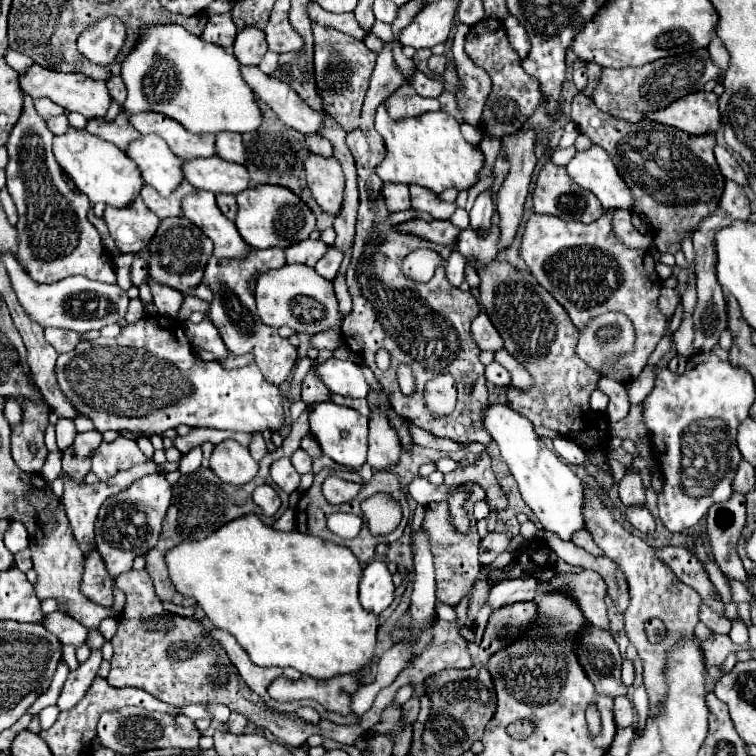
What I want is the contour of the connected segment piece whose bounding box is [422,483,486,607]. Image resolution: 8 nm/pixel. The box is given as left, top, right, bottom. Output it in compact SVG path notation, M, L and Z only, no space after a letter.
M466 483L466 489L470 491L470 495L466 497L464 501L464 509L468 511L470 515L470 521L472 521L472 527L470 527L470 533L468 535L458 535L450 521L448 521L448 503L446 501L440 501L440 503L430 503L426 505L426 517L424 517L424 531L428 533L428 543L430 543L430 551L432 551L432 557L434 557L434 565L436 565L436 581L438 581L438 601L444 603L444 605L456 605L472 587L472 581L476 579L478 571L480 571L479 563L479 544L480 536L476 533L476 521L474 521L474 515L472 515L472 509L474 509L474 503L476 501L482 501L486 499L486 493L480 485L474 485L474 483Z

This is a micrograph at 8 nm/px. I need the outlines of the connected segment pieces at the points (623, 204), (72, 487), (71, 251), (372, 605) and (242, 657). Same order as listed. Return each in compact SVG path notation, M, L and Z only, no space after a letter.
M592 145L588 151L576 153L566 169L580 187L592 191L600 199L606 211L634 209L634 197L630 189L602 147Z
M140 463L138 467L132 467L130 471L122 471L118 475L114 475L112 479L108 481L102 481L102 483L96 483L96 485L76 485L70 481L70 477L66 477L64 473L60 475L64 479L64 495L62 495L62 503L66 507L66 515L70 519L70 525L72 525L72 531L74 531L74 537L84 553L84 557L90 555L90 551L96 549L96 543L94 543L94 521L96 521L96 513L100 509L100 505L104 503L104 499L124 491L126 487L130 487L130 483L134 483L136 479L140 479L142 475L148 475L148 473L160 473L160 465L156 463Z
M24 95L24 109L10 131L6 149L8 149L8 165L6 165L6 177L8 177L8 191L18 207L20 221L16 225L18 235L20 235L20 249L18 249L18 261L20 265L30 273L30 277L36 283L56 283L60 279L66 279L70 275L84 275L94 281L102 283L116 283L116 273L114 265L110 259L110 253L104 251L102 237L98 229L88 221L88 211L90 211L90 201L82 193L72 193L68 183L64 181L58 161L54 159L52 153L52 139L54 135L46 127L46 121L36 113L34 109L34 99L30 95Z
M374 559L366 565L362 583L360 583L360 603L366 611L380 615L394 601L394 583L392 573L384 561Z
M212 629L210 631L214 635L214 639L218 639L222 643L222 647L226 649L230 661L236 665L236 669L240 671L240 677L246 681L246 685L258 693L272 709L276 711L284 711L284 713L292 713L296 711L298 707L306 705L306 707L312 707L316 709L320 715L326 713L326 709L318 703L318 701L312 701L312 699L300 699L300 701L288 701L288 703L278 703L276 699L272 699L266 691L268 691L268 685L274 681L274 679L280 679L280 677L286 677L286 679L300 679L302 673L300 671L294 671L294 669L280 669L280 667L270 667L270 669L264 669L264 667L258 667L250 661L248 653L238 645L238 641L234 639L234 635L230 635L228 631L222 631L222 629Z

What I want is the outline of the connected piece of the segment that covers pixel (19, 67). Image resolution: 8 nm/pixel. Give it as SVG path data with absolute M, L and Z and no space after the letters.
M8 49L8 53L6 53L6 61L10 63L12 69L18 71L18 75L24 75L34 65L34 61L30 57L26 57L26 55L18 53L18 51L12 51L12 49Z

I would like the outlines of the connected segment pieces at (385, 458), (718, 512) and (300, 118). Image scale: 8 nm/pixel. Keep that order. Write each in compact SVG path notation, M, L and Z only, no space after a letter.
M370 391L366 397L372 419L370 419L370 449L368 449L368 465L374 469L388 469L400 461L402 455L402 443L396 435L396 431L390 427L386 419L386 409L390 407L390 399L384 391L376 393Z
M734 493L726 503L714 503L706 517L710 547L716 565L732 579L746 581L742 561L736 553L736 541L746 525L746 499L742 493Z
M242 67L242 77L252 87L256 97L264 101L274 113L292 129L302 135L316 135L324 129L324 117L320 111L308 107L286 83L270 79L258 67Z

